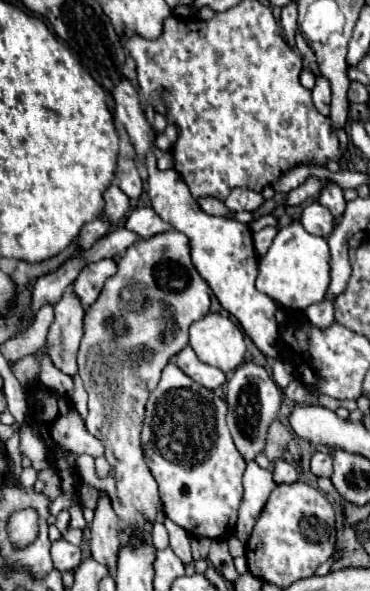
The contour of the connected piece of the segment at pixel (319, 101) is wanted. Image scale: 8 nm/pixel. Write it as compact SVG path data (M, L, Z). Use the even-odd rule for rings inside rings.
M322 75L316 77L316 85L312 89L312 101L322 115L330 115L330 83Z

